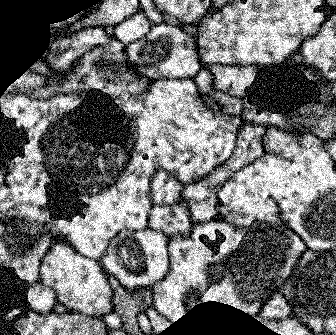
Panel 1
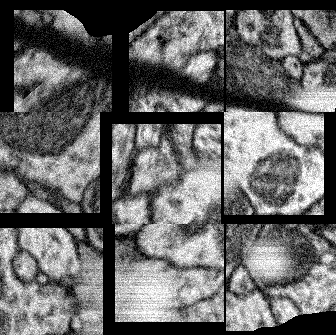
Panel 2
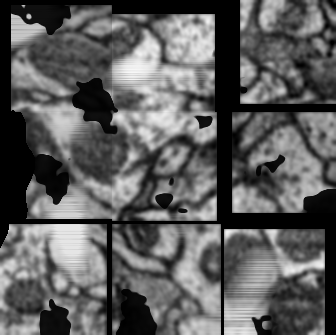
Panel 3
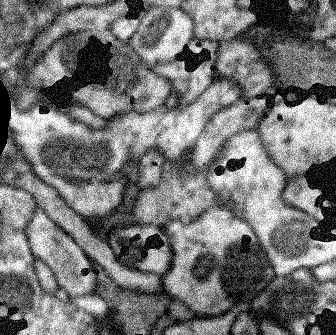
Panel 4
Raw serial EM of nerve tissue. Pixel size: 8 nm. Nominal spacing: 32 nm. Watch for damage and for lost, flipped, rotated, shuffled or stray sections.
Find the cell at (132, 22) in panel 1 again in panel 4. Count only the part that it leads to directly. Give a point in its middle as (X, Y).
(127, 26)

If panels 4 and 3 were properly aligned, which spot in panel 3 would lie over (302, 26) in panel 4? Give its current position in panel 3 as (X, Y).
(288, 24)

